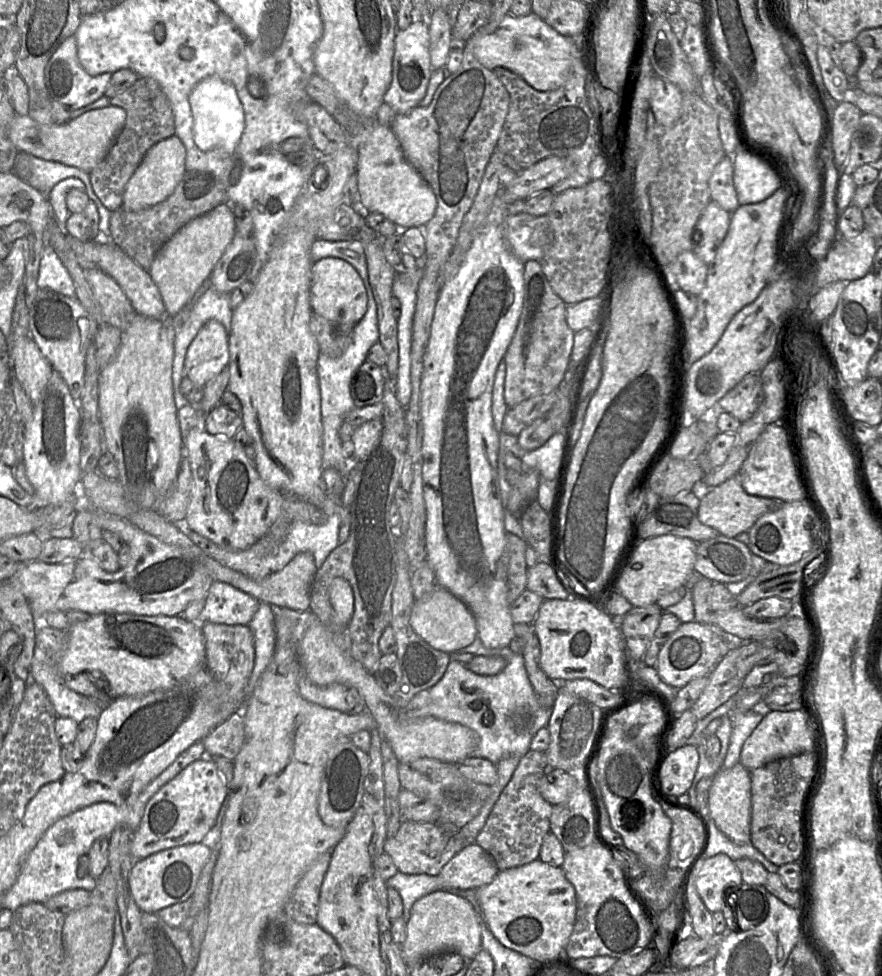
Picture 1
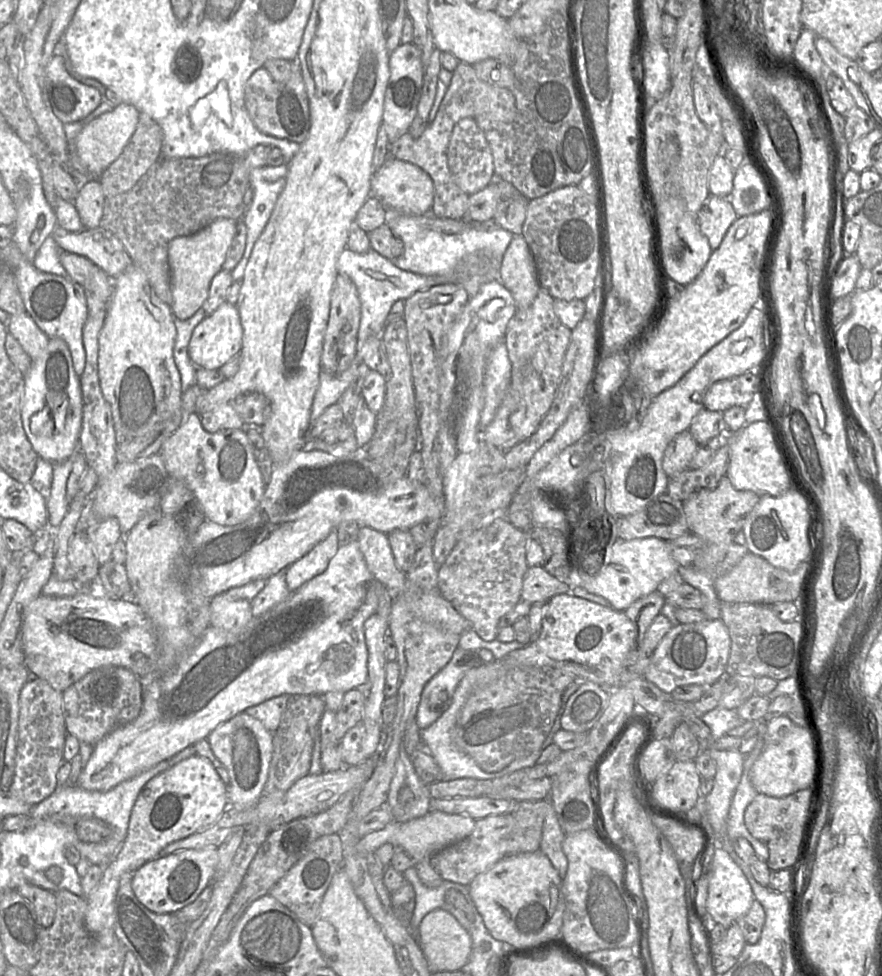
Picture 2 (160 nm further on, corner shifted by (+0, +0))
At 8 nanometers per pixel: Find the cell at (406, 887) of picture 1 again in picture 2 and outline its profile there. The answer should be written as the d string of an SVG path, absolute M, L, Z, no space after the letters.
M410 867L403 873L405 881L409 882L415 892L415 905L412 913L409 929L414 934L417 941L417 929L425 917L425 915L436 909L447 909L447 902L445 902L445 892L450 887L455 886L461 894L466 895L469 893L468 885L462 885L452 881L443 880L442 883L435 888L425 886L414 867Z

